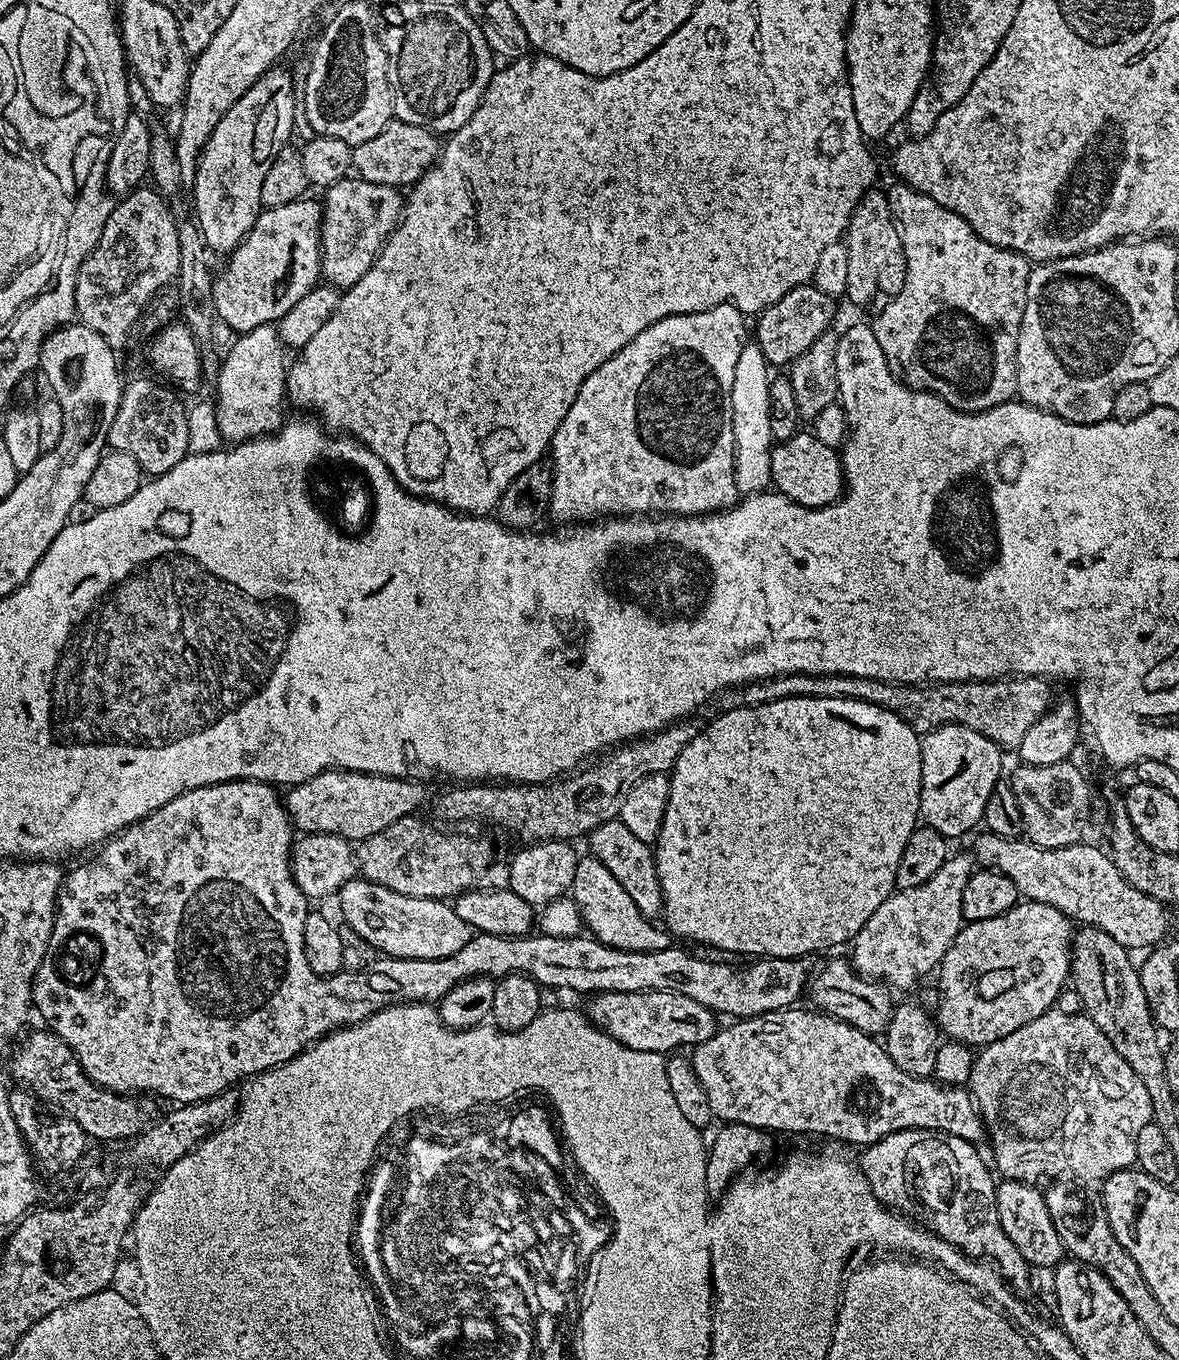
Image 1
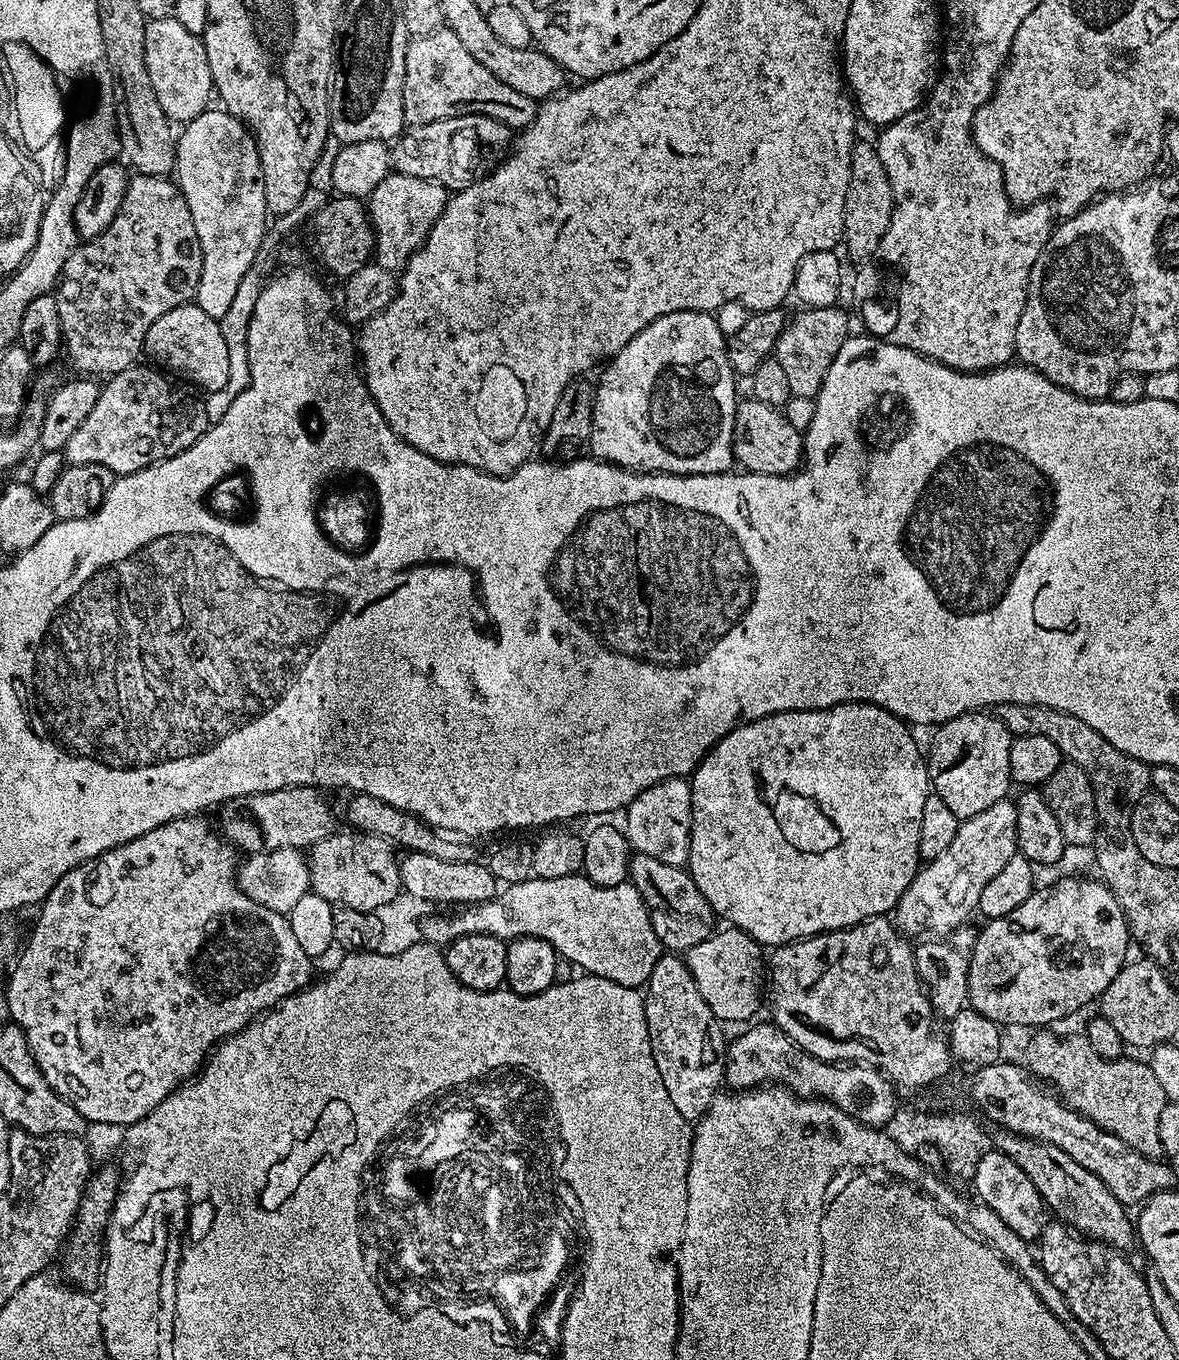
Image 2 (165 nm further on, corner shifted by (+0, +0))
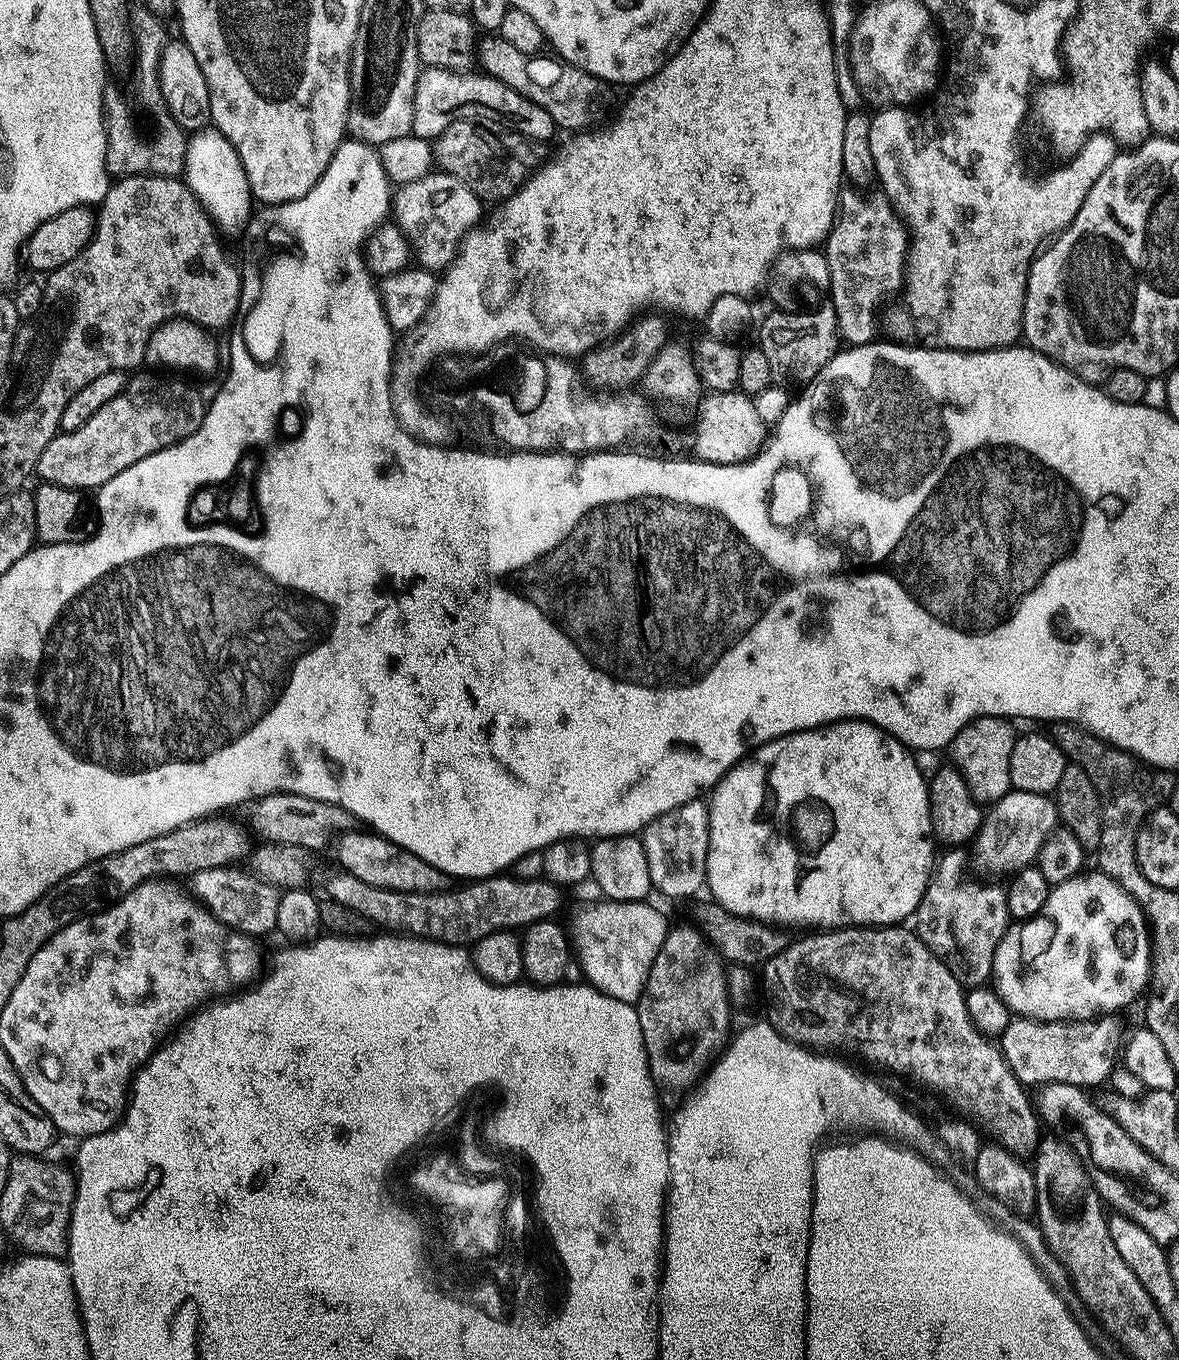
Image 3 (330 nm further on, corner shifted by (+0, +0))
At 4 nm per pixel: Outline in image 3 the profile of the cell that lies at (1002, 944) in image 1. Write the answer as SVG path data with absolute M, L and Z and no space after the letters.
M1088 871L1051 885L1038 915L1009 923L996 943L990 984L1006 1002L1009 1013L1035 1021L1090 1020L1099 1017L1099 1012L1126 1007L1149 987L1150 933L1142 910L1105 872Z

